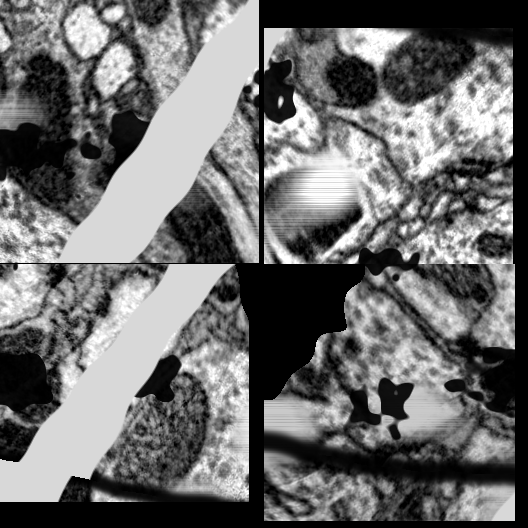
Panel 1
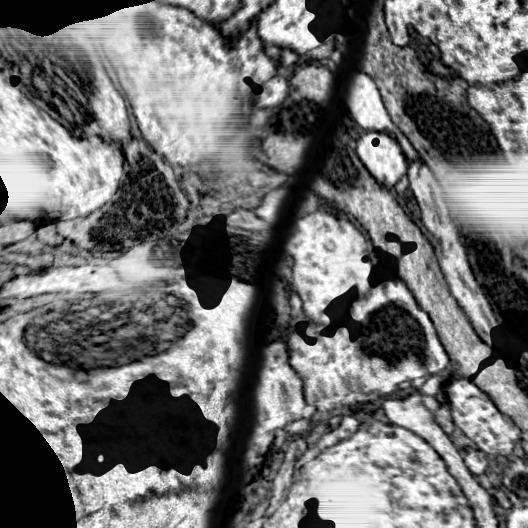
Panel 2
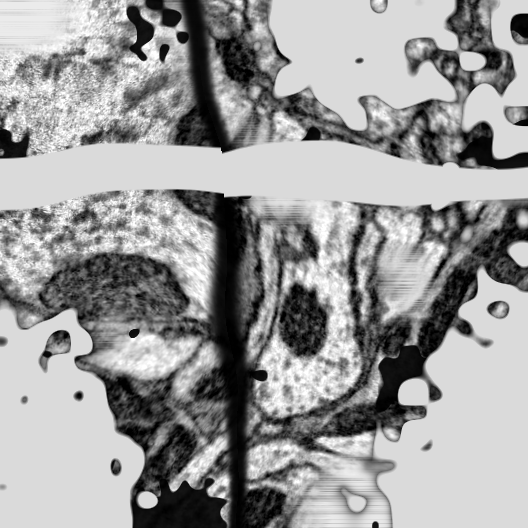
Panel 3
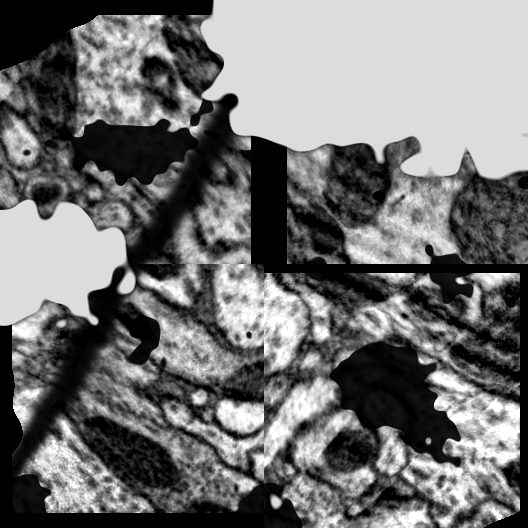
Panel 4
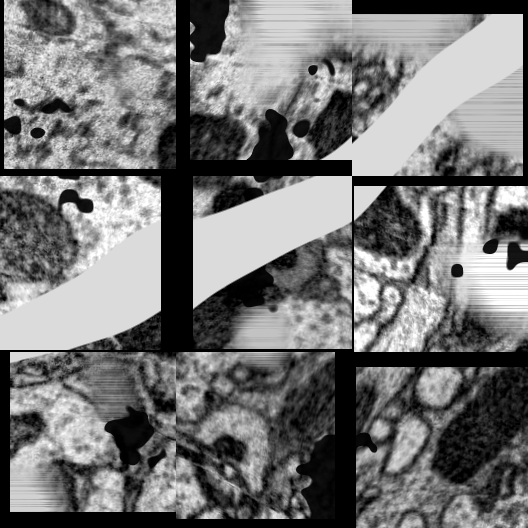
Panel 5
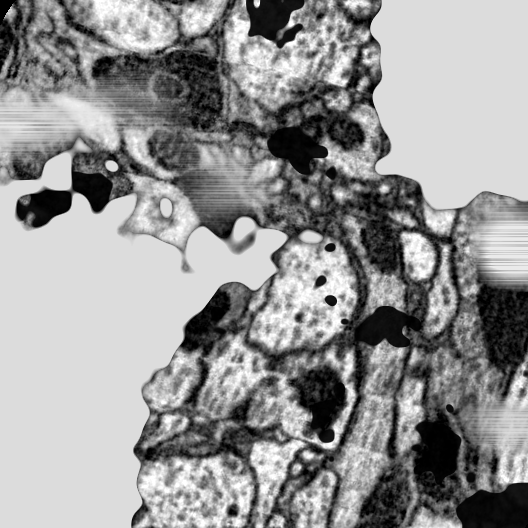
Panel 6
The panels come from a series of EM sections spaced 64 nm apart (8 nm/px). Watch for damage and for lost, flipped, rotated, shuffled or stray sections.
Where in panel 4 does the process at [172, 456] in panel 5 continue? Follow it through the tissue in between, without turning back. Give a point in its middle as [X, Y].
[481, 445]

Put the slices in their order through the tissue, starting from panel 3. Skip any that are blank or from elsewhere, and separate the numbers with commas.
3, 4, 6, 2, 1, 5

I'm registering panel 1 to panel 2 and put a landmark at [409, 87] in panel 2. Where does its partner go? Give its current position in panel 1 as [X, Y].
[38, 74]

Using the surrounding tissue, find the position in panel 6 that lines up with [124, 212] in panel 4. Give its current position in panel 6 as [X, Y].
[268, 518]

